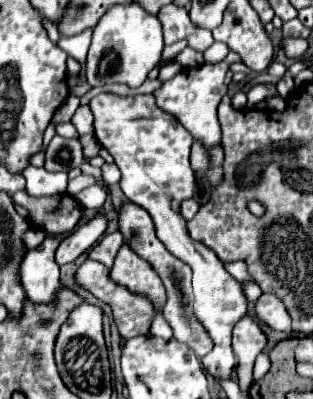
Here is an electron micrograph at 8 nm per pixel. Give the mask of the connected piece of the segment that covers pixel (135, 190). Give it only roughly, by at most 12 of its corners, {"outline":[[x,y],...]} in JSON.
{"outline":[[151,94],[89,102],[121,190],[193,270],[193,316],[213,350],[207,374],[231,378],[237,282],[187,236],[191,134]]}

